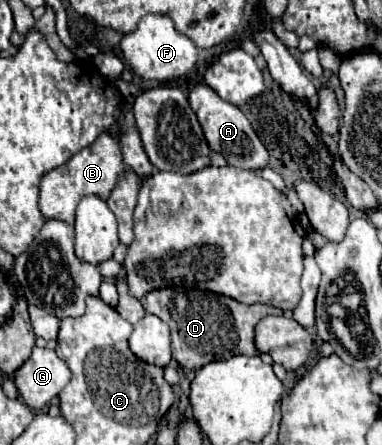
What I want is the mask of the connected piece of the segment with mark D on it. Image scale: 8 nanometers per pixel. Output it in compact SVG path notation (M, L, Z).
M158 289L144 295L142 305L146 313L158 315L164 323L170 325L172 331L172 357L188 369L200 369L202 365L222 359L226 353L230 355L256 355L254 347L254 327L266 315L282 315L282 309L268 305L244 305L236 299L216 295L210 291L174 291L174 289Z

